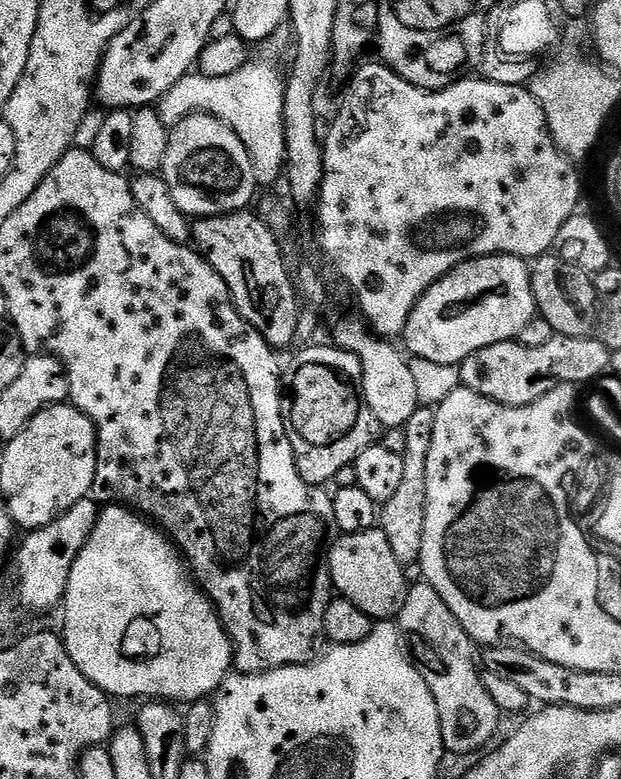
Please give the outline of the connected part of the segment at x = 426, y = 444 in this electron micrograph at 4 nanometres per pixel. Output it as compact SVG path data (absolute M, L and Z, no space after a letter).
M419 407L410 422L404 425L402 482L398 485L394 498L384 503L378 512L378 526L394 549L394 558L398 558L398 562L405 566L415 565L422 550L422 534L426 530L426 454L430 454L435 417L436 413L431 407Z

